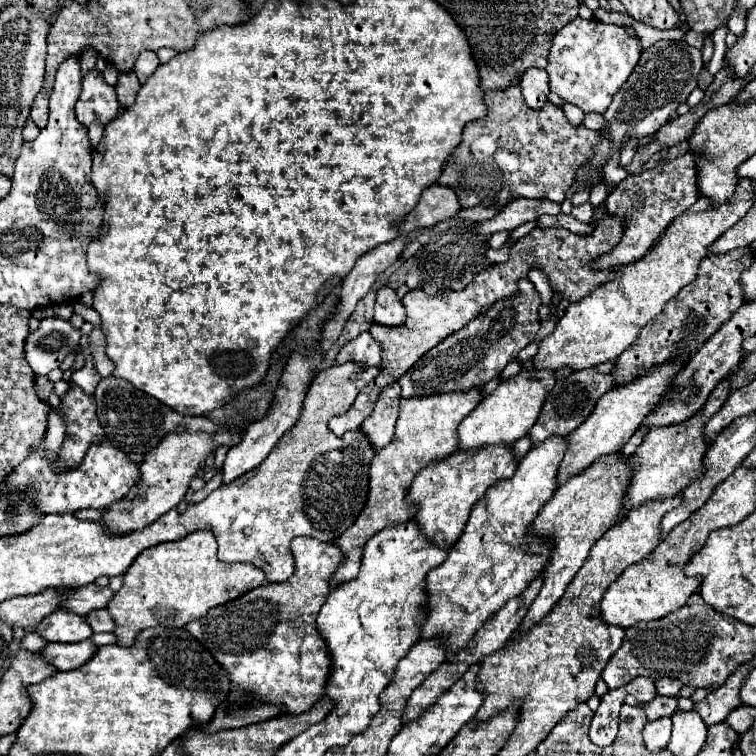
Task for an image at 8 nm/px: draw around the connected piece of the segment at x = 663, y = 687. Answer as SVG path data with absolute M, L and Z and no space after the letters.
M664 676L664 678L660 678L660 680L656 682L656 690L658 690L658 694L662 694L662 696L676 696L682 686L684 686L682 682L678 682L676 678L668 678L668 676Z

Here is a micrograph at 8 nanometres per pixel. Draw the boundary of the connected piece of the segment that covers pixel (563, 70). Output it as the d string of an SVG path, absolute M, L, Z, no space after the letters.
M574 18L562 30L554 34L548 54L548 78L550 90L562 100L576 104L582 112L602 114L612 102L614 92L628 80L642 54L642 42L638 36L630 36L626 26L604 24L598 20Z

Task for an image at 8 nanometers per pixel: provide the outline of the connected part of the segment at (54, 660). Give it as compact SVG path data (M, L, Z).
M90 640L78 644L48 644L40 656L42 660L54 664L58 670L74 670L92 658L96 646Z

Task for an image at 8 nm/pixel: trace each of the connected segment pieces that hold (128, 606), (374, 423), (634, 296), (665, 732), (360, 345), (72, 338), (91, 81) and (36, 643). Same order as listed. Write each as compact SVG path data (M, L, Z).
M196 530L176 542L164 542L154 548L144 550L126 570L122 588L110 598L106 610L114 618L114 636L118 646L130 646L136 638L136 634L142 628L150 626L164 626L164 628L182 628L190 620L200 618L208 612L208 608L224 604L228 600L234 600L242 594L246 594L252 588L258 588L266 582L264 572L258 570L254 564L226 564L216 558L216 540L212 532L208 530Z
M394 382L382 390L372 414L360 426L362 434L370 440L374 450L386 446L394 436L394 424L398 418L398 400L400 386Z
M752 180L738 182L732 198L716 208L710 206L708 198L700 196L696 204L670 222L664 234L656 240L656 246L652 246L640 260L614 268L612 280L600 284L582 300L570 304L564 310L564 316L558 320L554 332L542 338L538 344L538 354L532 358L534 368L584 370L616 360L638 338L640 328L654 320L662 312L664 304L696 278L698 264L706 256L708 246L750 210L750 182Z
M658 718L654 722L648 722L644 726L646 748L650 748L652 752L658 752L660 748L664 748L670 742L670 728L672 728L670 718Z
M362 332L358 338L346 342L334 364L344 364L344 362L354 362L358 366L380 366L380 344L368 334L368 332Z
M44 318L38 326L38 330L30 332L28 338L26 338L26 360L30 364L30 368L36 372L36 374L48 374L52 372L54 368L58 368L62 364L62 360L74 352L76 348L80 346L80 332L74 330L70 326L70 322L62 320L62 318Z
M96 68L84 76L82 94L76 102L76 118L84 124L108 124L118 116L118 98L114 86L110 86L102 72Z
M28 632L28 634L22 638L20 646L22 646L24 650L30 650L30 652L40 652L40 650L46 646L46 640L42 640L42 638L40 638L38 634L34 634L34 632Z

